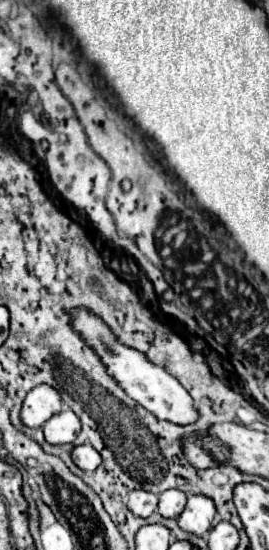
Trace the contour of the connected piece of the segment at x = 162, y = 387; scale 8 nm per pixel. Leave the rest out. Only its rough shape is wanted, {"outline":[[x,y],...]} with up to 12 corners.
{"outline":[[88,309],[70,327],[106,373],[158,419],[194,423],[188,391],[144,353],[122,345]]}

